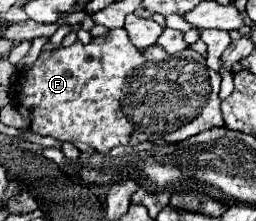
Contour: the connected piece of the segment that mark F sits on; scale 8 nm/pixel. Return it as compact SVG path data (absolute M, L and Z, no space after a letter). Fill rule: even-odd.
M114 28L110 30L108 34L104 36L98 36L98 38L92 38L90 44L82 44L82 42L74 42L72 46L68 48L58 48L58 50L50 50L50 52L40 52L38 60L34 62L34 66L30 70L24 70L20 72L18 76L18 88L16 88L16 102L22 104L24 108L30 108L30 130L34 134L40 134L40 136L54 136L58 140L64 140L64 142L86 142L90 144L92 148L96 148L98 152L110 152L114 146L120 146L120 144L140 144L140 142L146 142L146 140L168 140L168 142L182 142L198 132L204 132L204 130L210 130L210 128L216 128L216 126L222 126L222 112L220 112L220 98L218 98L218 90L220 90L220 74L216 70L210 70L208 72L208 66L206 66L206 58L198 52L194 52L192 48L186 48L184 52L178 52L178 54L168 54L164 52L160 46L150 46L146 48L144 52L134 48L132 42L128 40L128 34L124 28Z

